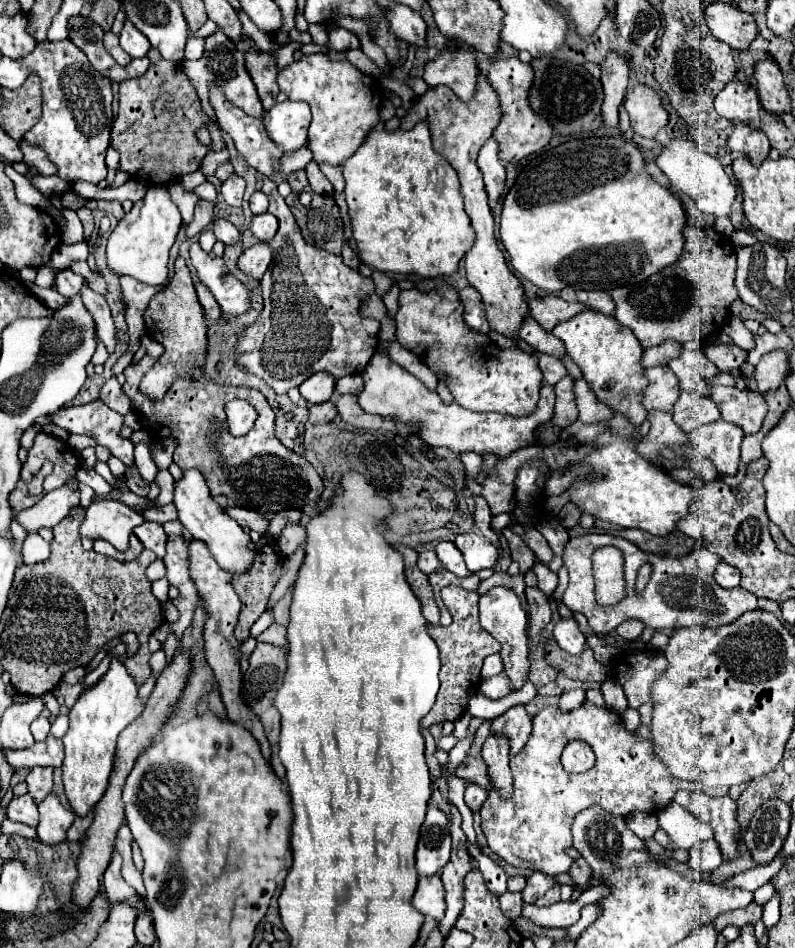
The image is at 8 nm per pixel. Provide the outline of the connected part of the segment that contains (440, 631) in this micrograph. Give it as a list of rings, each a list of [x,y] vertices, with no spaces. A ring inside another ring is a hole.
[[[454,585],[442,589],[442,599],[444,599],[444,605],[450,609],[452,623],[448,627],[428,623],[428,627],[426,627],[428,635],[436,641],[436,645],[440,649],[440,661],[442,661],[440,681],[442,681],[442,685],[440,685],[436,705],[422,719],[422,727],[430,727],[432,723],[438,723],[438,721],[456,721],[466,711],[468,699],[480,687],[480,681],[482,681],[480,669],[482,669],[484,657],[500,651],[500,643],[490,633],[484,633],[484,629],[480,629],[478,597],[480,595],[476,591],[466,591],[466,589],[454,587]]]

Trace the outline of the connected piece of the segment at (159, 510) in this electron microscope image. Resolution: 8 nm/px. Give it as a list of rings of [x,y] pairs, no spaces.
[[[172,503],[168,505],[162,505],[162,507],[152,507],[148,511],[144,511],[144,517],[148,521],[158,521],[158,523],[166,523],[166,521],[174,521],[178,519],[178,513],[176,513],[176,507]]]

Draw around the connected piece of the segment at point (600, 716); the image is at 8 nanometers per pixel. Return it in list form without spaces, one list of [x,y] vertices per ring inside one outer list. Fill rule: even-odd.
[[[586,701],[580,709],[574,709],[574,711],[568,711],[568,713],[560,711],[558,707],[544,707],[532,719],[532,733],[528,737],[528,743],[524,745],[524,749],[516,757],[510,759],[510,771],[512,771],[512,777],[514,777],[512,799],[504,801],[504,799],[498,797],[496,791],[492,791],[488,795],[488,799],[484,801],[482,809],[480,809],[482,831],[486,835],[488,847],[502,861],[506,861],[512,867],[540,871],[540,873],[546,873],[550,877],[560,875],[560,873],[568,873],[568,869],[574,861],[566,855],[566,849],[572,847],[570,825],[572,825],[572,817],[578,811],[598,803],[616,817],[624,817],[632,811],[658,813],[660,809],[664,809],[672,801],[672,797],[678,791],[698,789],[698,785],[692,783],[692,781],[680,781],[680,779],[672,777],[668,773],[668,769],[660,763],[660,759],[654,755],[652,745],[648,741],[644,741],[640,735],[630,735],[624,729],[624,723],[622,723],[618,713],[614,713],[612,709],[596,707],[590,701]],[[570,739],[572,741],[574,739],[584,741],[592,747],[592,751],[596,755],[596,765],[590,771],[586,771],[586,773],[566,773],[562,769],[560,753]]]

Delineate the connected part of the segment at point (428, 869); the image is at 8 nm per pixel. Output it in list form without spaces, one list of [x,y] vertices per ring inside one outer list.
[[[428,807],[416,849],[416,871],[422,877],[438,873],[450,859],[450,819],[438,807]]]

